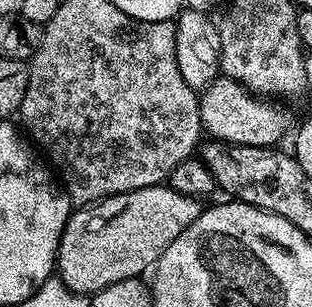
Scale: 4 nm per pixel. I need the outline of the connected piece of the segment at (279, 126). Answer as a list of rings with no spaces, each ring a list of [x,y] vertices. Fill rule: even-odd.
[[[214,79],[209,86],[202,88],[199,95],[199,116],[203,122],[203,131],[210,138],[220,139],[222,143],[275,147],[278,139],[287,131],[287,117],[269,103],[272,102],[262,101],[244,90],[235,79]]]

